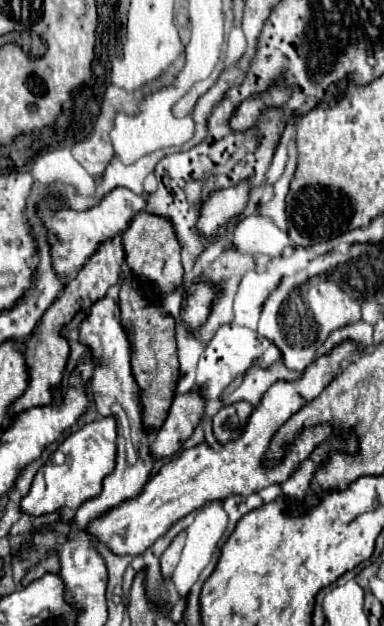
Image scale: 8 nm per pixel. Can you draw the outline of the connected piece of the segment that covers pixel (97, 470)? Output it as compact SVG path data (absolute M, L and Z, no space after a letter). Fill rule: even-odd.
M102 417L102 419L86 423L82 429L70 433L60 443L58 451L64 455L64 463L54 465L52 461L48 461L48 463L44 463L40 467L40 471L36 473L36 479L34 479L34 483L30 487L30 493L20 503L22 513L40 517L40 515L48 515L48 513L54 513L54 511L60 511L60 509L66 509L66 507L68 509L78 509L84 501L96 497L102 491L102 479L108 473L112 473L112 469L114 469L114 461L116 461L116 419L114 417Z

